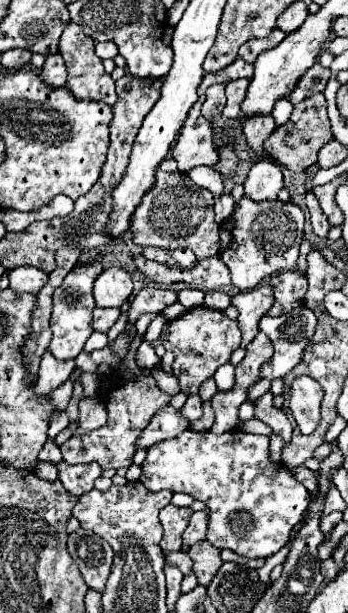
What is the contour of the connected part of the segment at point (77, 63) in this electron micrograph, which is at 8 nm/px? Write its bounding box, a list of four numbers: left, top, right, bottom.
[58,22,116,105]

